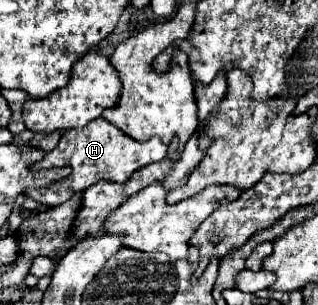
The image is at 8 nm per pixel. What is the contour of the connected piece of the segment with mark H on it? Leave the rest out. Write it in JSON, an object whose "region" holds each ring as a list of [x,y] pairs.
{"region":[[[95,118],[91,120],[85,128],[79,130],[65,130],[59,144],[45,154],[45,158],[37,164],[33,164],[35,168],[53,168],[53,166],[71,166],[73,172],[71,176],[53,182],[51,186],[45,188],[31,188],[27,196],[35,198],[41,204],[47,206],[57,206],[61,202],[67,202],[73,194],[85,192],[93,182],[97,180],[113,180],[113,182],[123,182],[127,180],[135,170],[153,164],[153,162],[161,162],[167,158],[167,144],[161,142],[139,142],[133,140],[129,136],[125,136],[117,126],[113,126],[111,122],[107,122],[105,118]]]}

